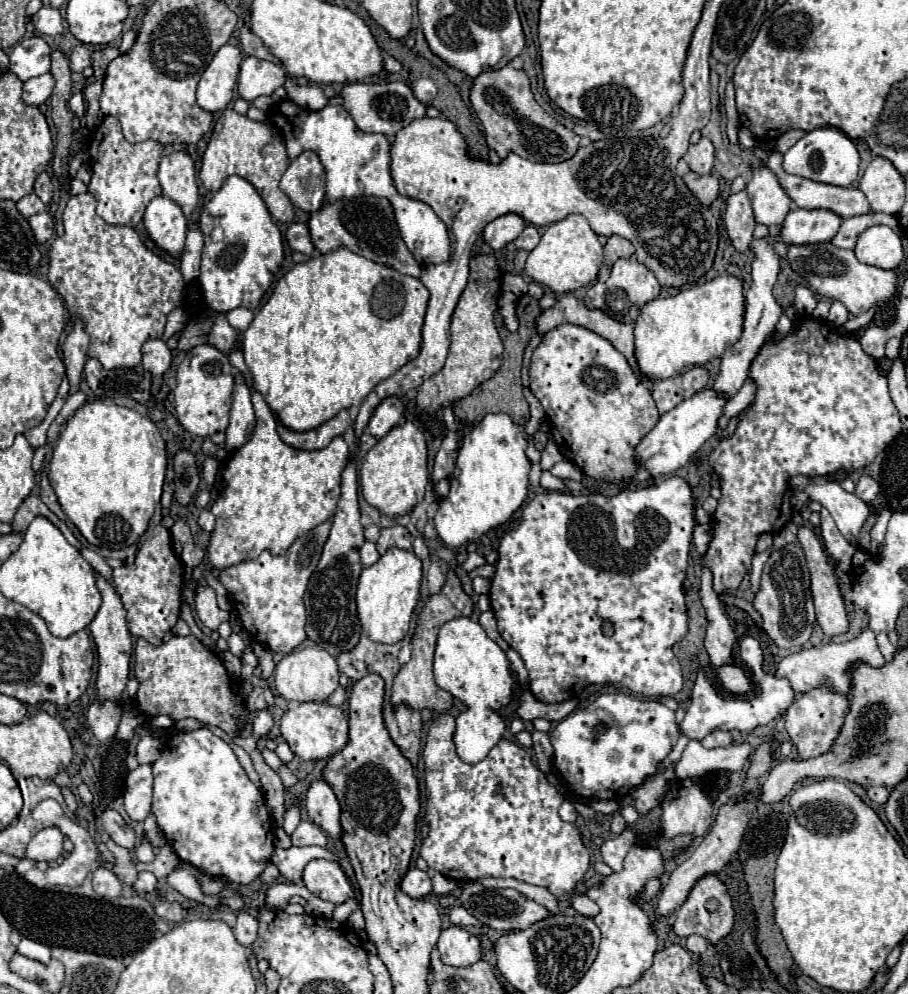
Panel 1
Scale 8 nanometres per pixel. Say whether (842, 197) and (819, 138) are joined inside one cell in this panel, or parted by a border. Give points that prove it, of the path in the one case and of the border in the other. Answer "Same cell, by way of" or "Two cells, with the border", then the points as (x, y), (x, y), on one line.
Two cells, with the border (782, 155), (783, 170), (789, 174), (802, 176), (809, 180), (815, 180), (815, 182), (822, 182), (823, 184), (832, 184), (833, 186), (853, 186)

